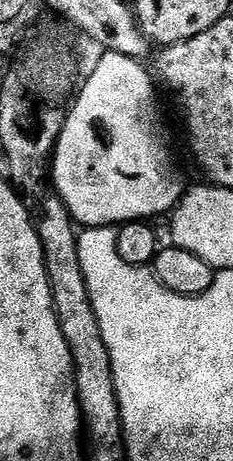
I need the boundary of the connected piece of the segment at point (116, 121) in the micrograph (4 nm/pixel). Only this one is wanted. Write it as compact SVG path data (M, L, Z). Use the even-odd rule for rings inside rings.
M110 52L103 56L93 67L84 90L82 85L75 94L64 119L64 130L60 132L56 152L52 154L50 180L56 186L56 194L66 203L72 220L80 227L119 227L126 221L156 219L152 217L159 213L171 214L186 192L184 177L164 138L164 121L160 118L157 82L153 74L148 74L137 58Z

